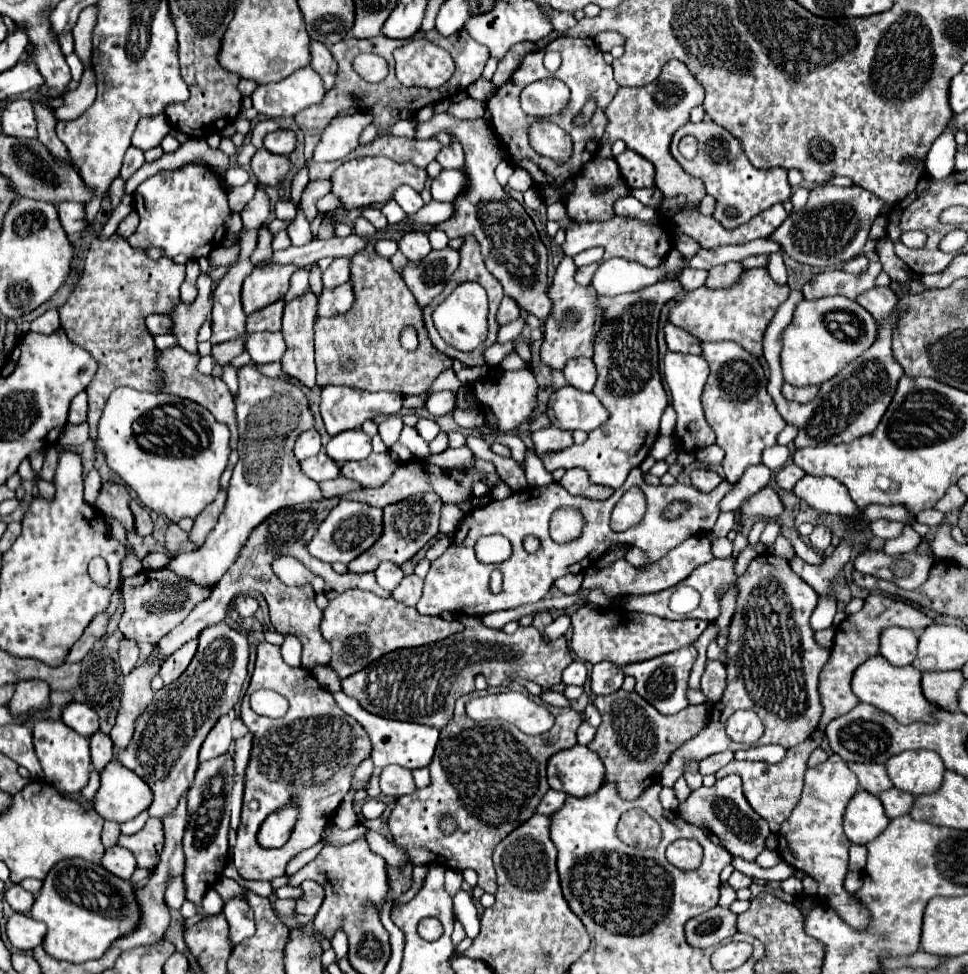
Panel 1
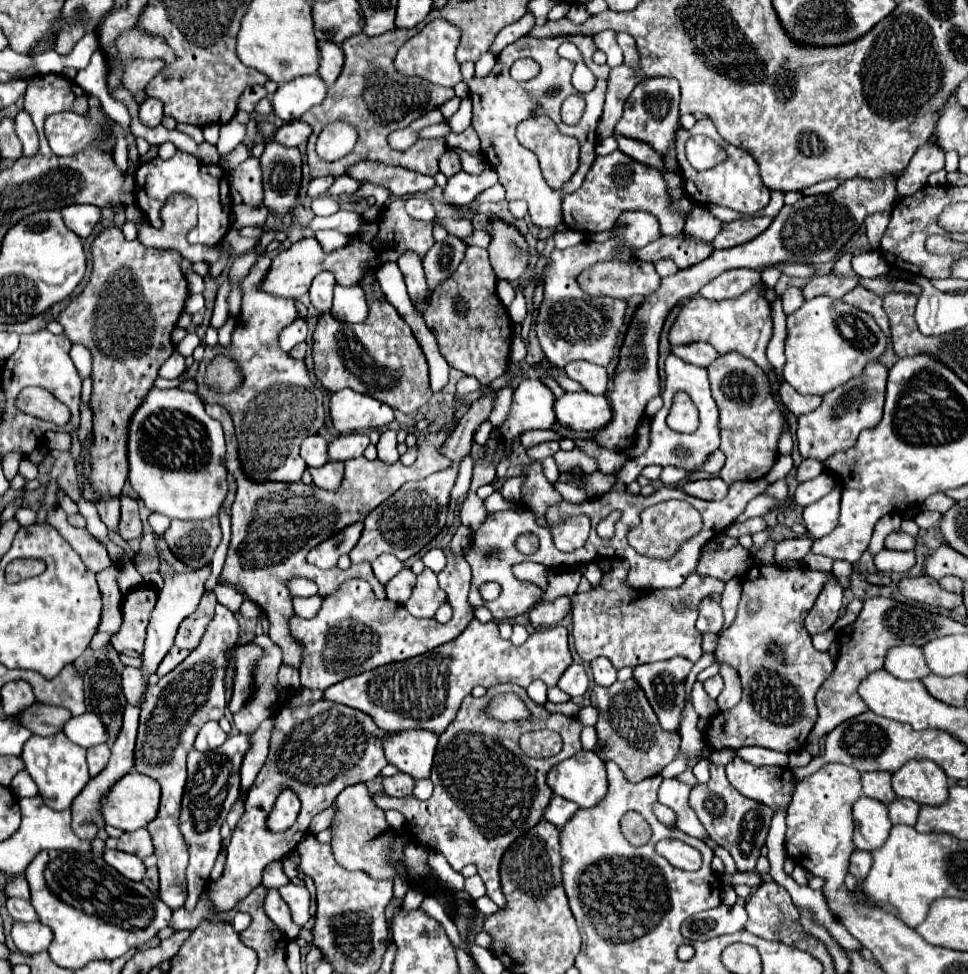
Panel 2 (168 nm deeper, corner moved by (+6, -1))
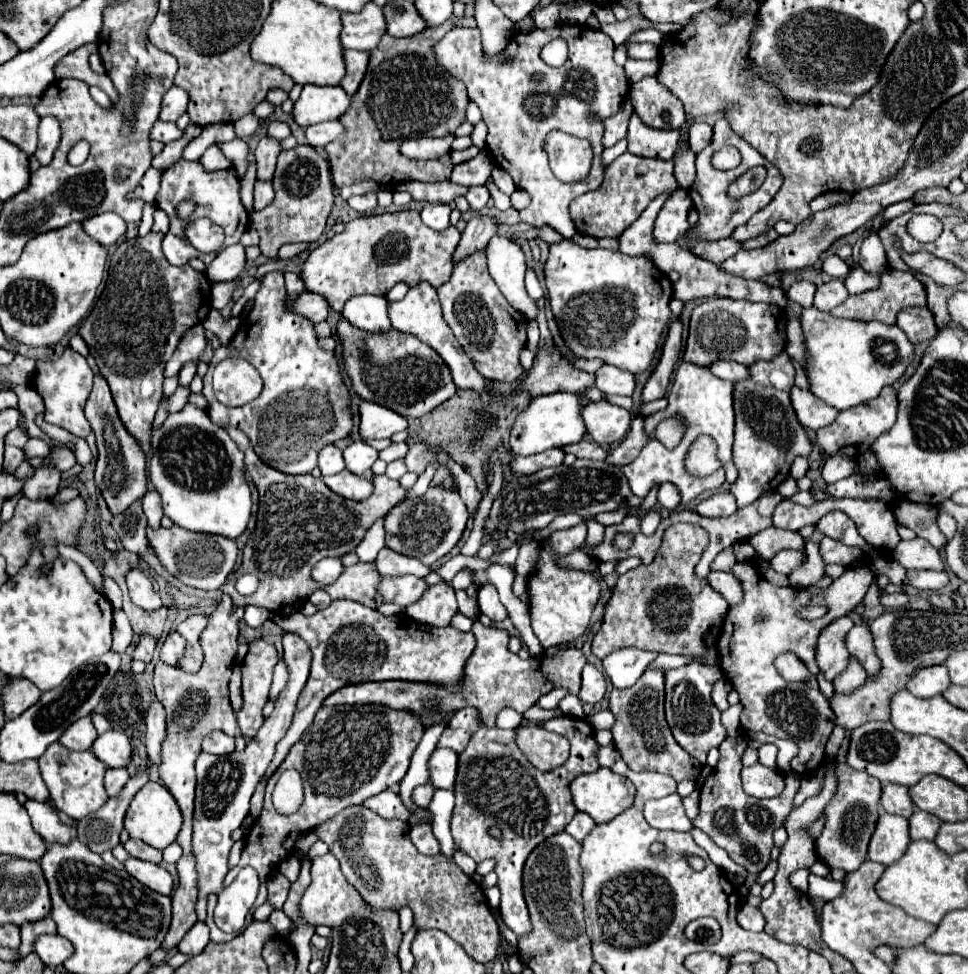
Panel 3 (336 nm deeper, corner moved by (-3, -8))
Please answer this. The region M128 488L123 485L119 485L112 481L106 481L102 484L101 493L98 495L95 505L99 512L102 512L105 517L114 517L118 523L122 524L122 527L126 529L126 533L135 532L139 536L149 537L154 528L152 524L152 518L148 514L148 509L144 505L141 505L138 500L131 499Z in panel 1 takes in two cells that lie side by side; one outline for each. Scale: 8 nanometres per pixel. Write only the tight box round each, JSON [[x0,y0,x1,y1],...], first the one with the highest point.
[[95,481,135,533],[129,499,154,537]]

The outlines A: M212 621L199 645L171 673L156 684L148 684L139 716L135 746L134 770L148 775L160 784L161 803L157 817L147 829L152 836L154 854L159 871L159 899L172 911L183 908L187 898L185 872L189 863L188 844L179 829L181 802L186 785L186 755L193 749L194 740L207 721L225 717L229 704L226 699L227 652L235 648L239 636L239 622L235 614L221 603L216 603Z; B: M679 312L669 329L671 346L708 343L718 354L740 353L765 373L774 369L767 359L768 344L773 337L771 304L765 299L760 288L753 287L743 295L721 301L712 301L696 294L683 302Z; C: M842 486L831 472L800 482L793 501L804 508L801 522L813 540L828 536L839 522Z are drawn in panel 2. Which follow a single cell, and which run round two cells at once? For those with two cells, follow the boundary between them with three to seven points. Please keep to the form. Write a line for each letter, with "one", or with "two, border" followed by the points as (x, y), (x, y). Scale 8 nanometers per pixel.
A: one
B: one
C: two, border (836, 479), (829, 492), (803, 507)

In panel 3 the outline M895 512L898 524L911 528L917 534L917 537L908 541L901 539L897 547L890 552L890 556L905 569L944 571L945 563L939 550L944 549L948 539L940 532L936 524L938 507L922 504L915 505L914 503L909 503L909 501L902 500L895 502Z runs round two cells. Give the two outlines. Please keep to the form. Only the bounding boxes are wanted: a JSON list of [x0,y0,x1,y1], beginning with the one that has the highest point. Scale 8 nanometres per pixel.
[[895,501,948,549],[890,537,945,571]]

